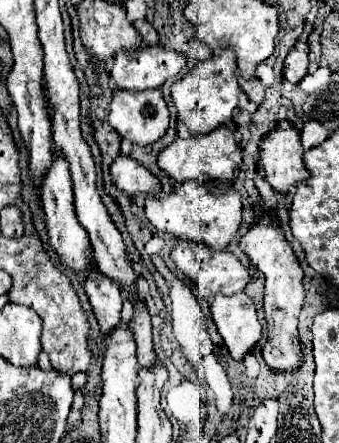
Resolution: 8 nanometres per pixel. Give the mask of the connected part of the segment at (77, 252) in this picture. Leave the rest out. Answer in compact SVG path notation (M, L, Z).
M54 150L52 164L48 172L42 178L40 186L40 196L42 196L42 208L46 212L46 226L48 226L48 236L50 236L50 246L60 254L62 262L72 268L80 278L84 278L86 268L92 264L92 246L88 232L78 224L76 212L74 212L74 194L72 194L72 180L70 180L70 168L66 164L66 156L58 150Z

